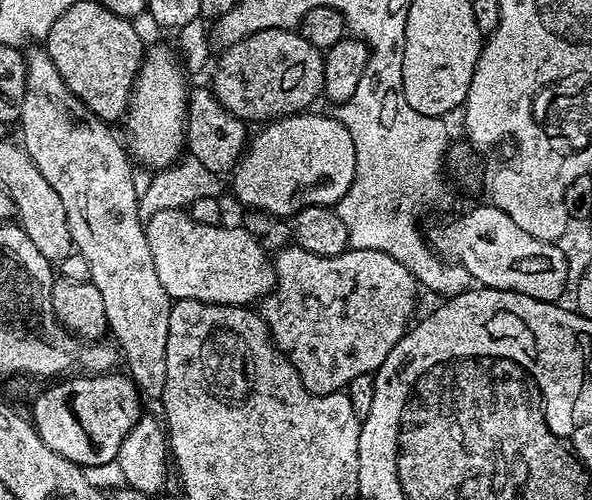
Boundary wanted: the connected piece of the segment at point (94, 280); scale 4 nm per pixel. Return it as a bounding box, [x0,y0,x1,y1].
[19,46,173,416]

